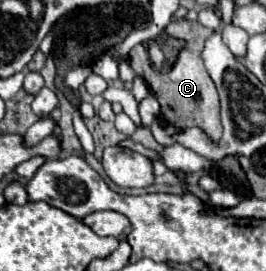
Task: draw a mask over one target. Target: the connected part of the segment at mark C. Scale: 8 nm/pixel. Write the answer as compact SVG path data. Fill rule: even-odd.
M200 23L194 25L194 41L186 43L186 47L180 51L176 65L172 67L172 71L168 73L160 73L152 67L148 51L144 45L134 45L130 49L128 55L128 63L132 65L132 69L136 71L136 75L140 75L142 79L146 79L152 87L152 91L156 93L156 99L160 105L168 107L166 111L160 111L162 119L166 123L172 123L172 117L178 117L180 121L192 121L192 123L172 123L178 131L184 131L188 127L200 127L214 143L220 141L222 137L222 125L220 125L220 103L218 103L218 93L214 83L210 81L210 75L202 63L202 49L204 49L204 41L212 31L208 31L206 27L202 27Z

